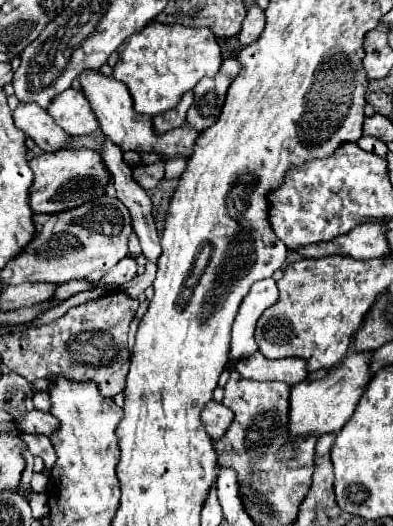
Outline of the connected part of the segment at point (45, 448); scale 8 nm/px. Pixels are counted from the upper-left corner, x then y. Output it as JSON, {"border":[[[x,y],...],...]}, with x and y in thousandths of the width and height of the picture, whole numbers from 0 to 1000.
{"border":[[[51,825],[51,833],[87,867],[102,867],[112,875],[112,882],[117,882],[112,901],[127,901],[127,894],[137,890],[137,878],[142,878],[142,859],[137,859],[127,833],[102,829],[102,825]]]}

